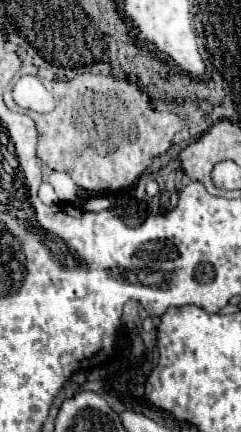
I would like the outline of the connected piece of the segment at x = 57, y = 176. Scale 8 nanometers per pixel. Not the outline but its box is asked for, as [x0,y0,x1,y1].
[47,171,77,203]

